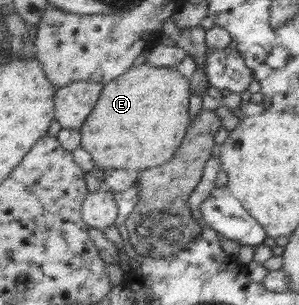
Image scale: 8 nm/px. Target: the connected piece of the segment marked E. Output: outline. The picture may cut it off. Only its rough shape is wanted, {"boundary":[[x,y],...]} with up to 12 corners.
{"boundary":[[148,62],[107,82],[80,128],[96,168],[168,162],[190,78]]}

